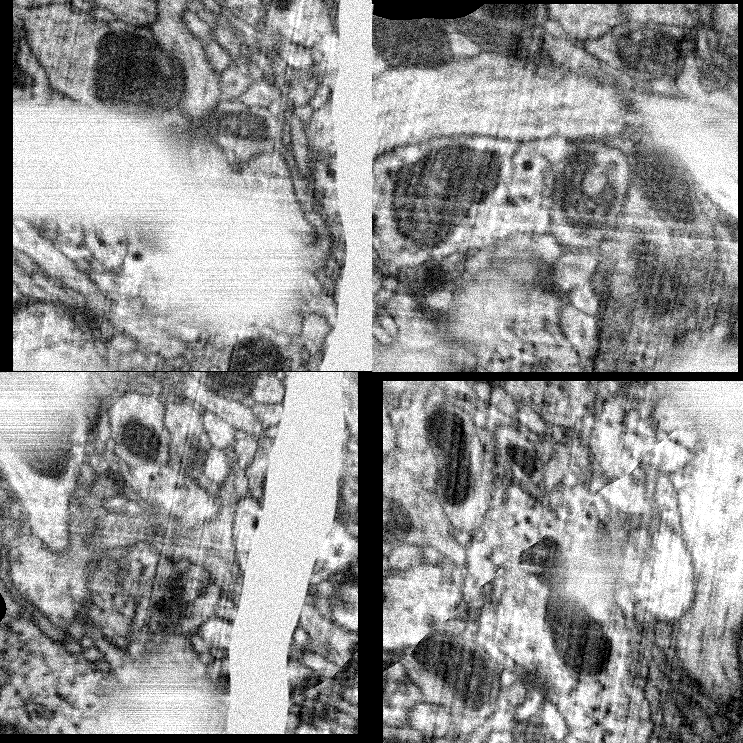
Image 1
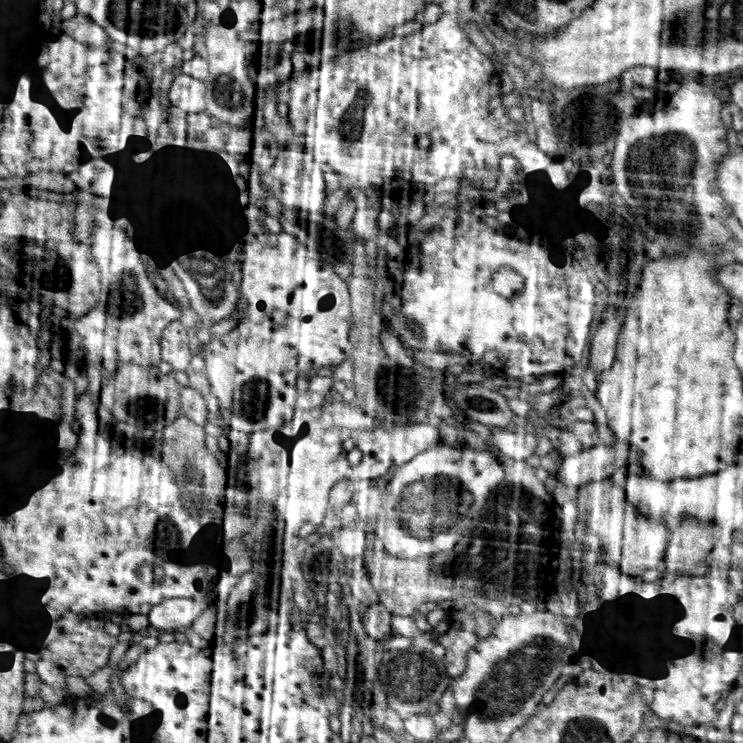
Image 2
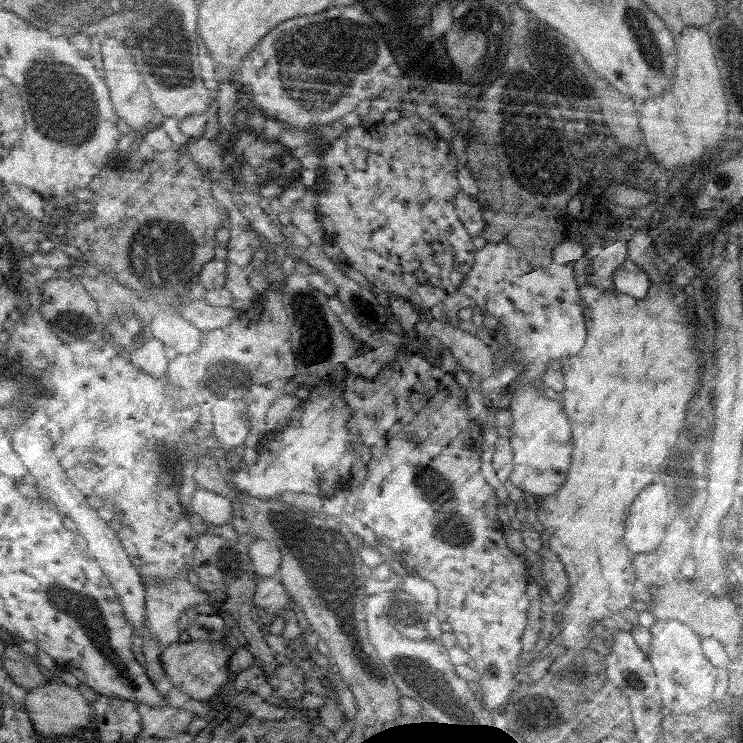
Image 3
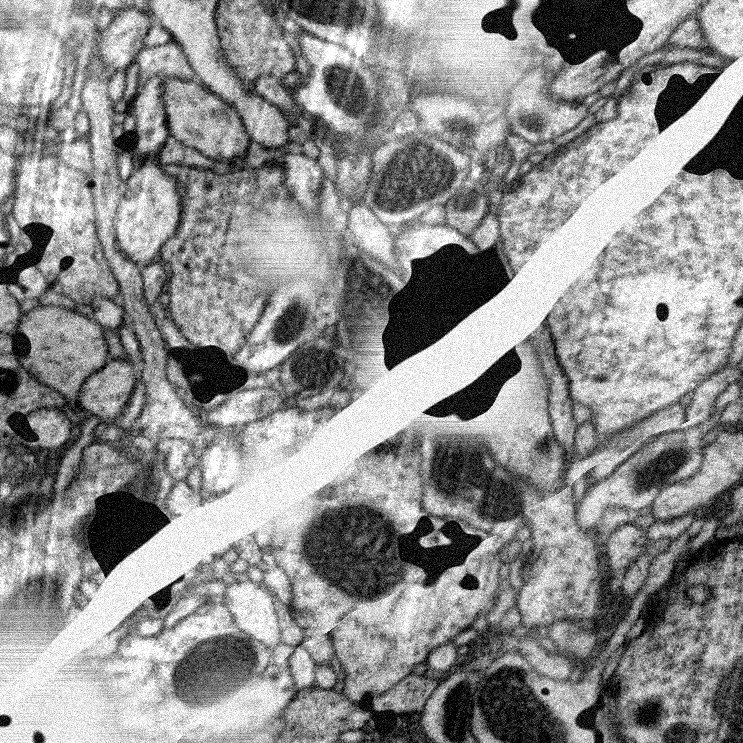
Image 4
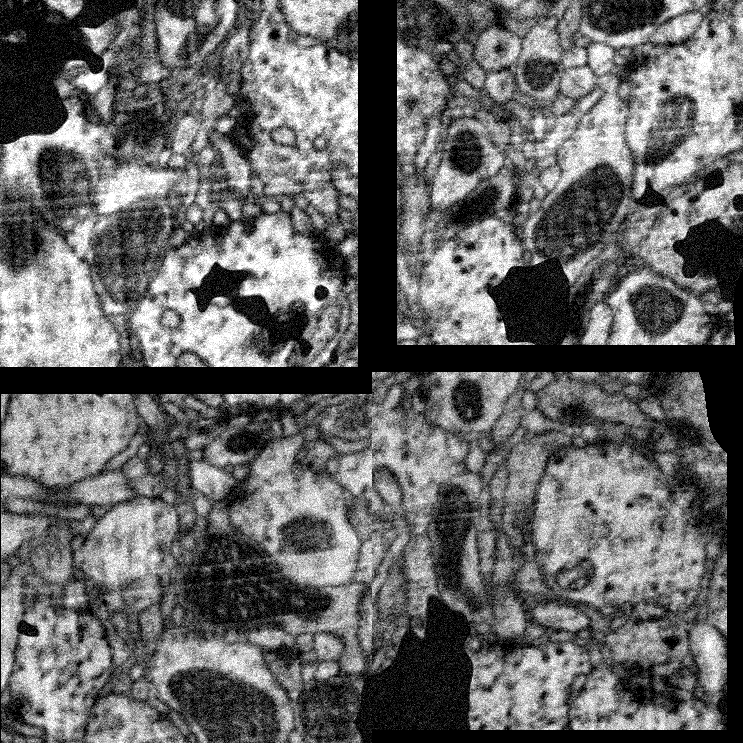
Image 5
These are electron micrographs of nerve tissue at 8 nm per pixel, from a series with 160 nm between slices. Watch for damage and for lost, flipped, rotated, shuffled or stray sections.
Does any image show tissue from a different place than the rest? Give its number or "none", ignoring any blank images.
4

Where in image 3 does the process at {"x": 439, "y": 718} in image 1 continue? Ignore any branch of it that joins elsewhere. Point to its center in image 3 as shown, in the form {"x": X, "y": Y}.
{"x": 270, "y": 594}

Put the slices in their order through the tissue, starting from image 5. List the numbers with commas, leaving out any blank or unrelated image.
5, 2, 1, 3

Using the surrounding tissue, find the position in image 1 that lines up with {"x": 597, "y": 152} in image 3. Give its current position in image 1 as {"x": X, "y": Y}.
{"x": 713, "y": 279}

